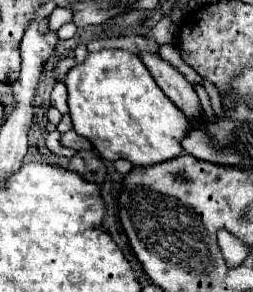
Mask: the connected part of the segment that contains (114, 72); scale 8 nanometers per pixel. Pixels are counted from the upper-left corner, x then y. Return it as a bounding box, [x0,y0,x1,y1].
[63,48,189,166]

